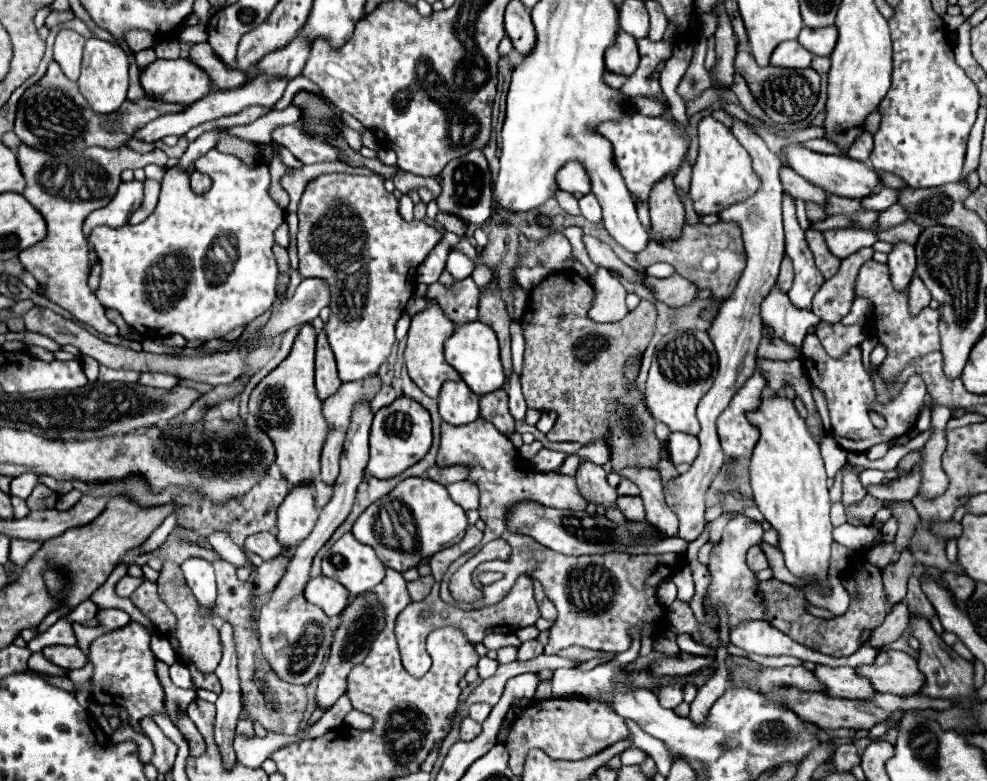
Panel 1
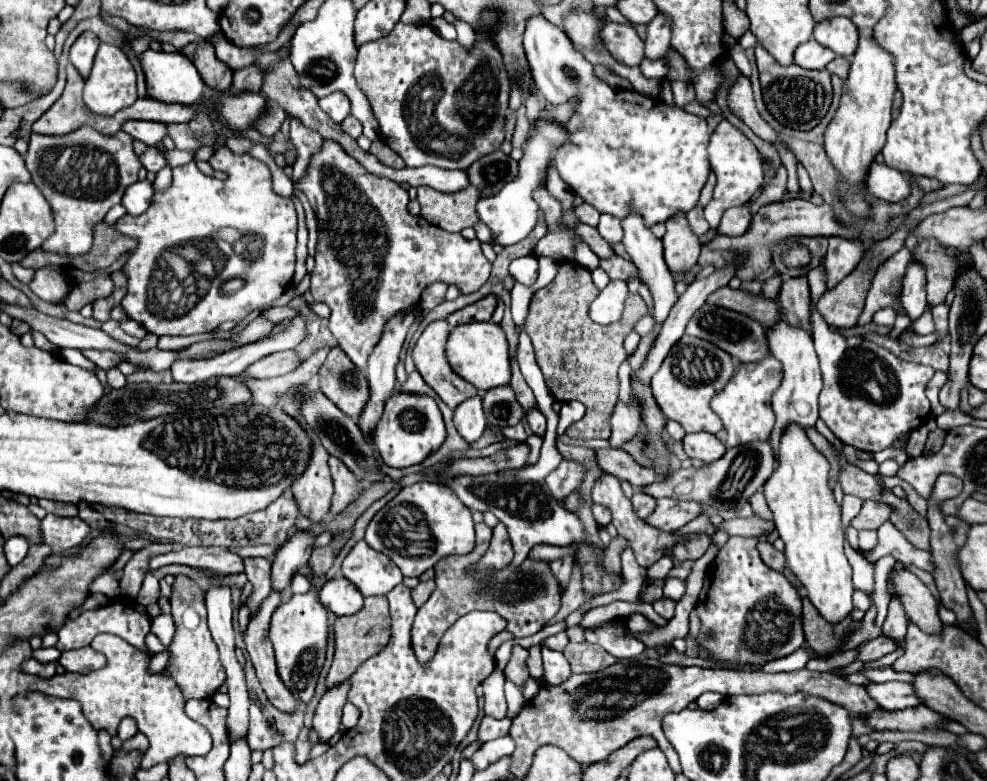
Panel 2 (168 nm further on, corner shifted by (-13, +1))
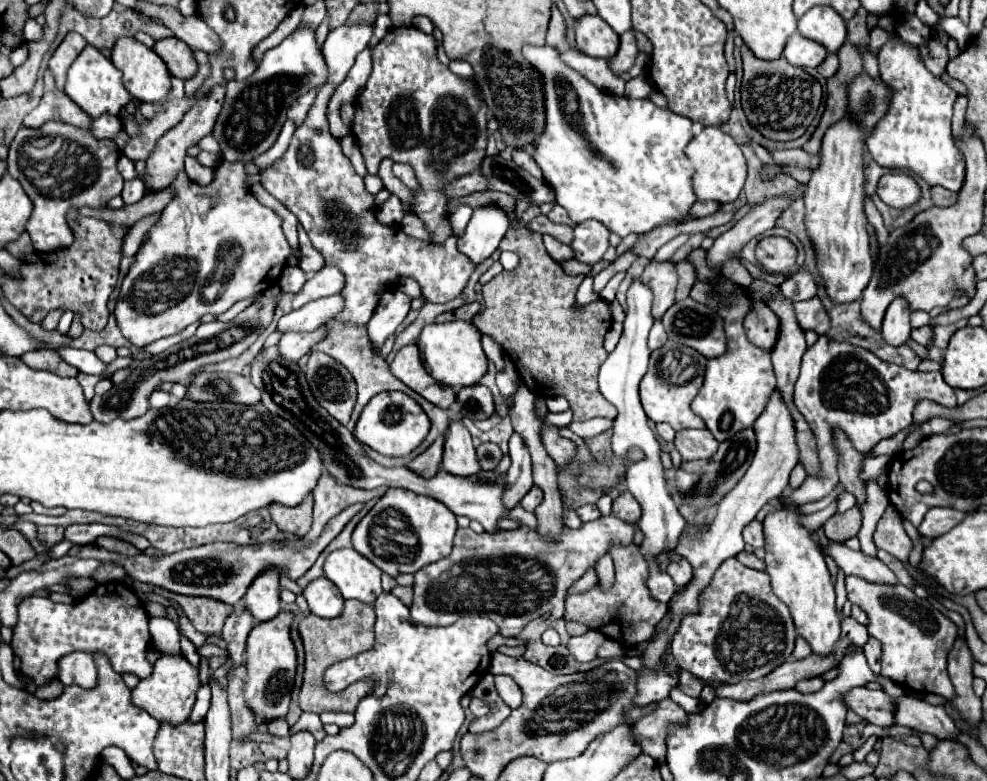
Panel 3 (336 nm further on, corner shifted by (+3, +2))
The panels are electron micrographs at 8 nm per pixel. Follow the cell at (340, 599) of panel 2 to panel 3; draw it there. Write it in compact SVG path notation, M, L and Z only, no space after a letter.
M324 576L316 578L314 582L310 582L306 586L304 598L308 600L310 612L320 616L320 618L336 618L342 612L342 606L344 606L342 594Z

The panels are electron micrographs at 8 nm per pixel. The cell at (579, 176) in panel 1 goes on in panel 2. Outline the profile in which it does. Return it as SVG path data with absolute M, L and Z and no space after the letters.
M534 15L526 23L524 51L530 65L530 73L536 89L548 103L564 103L570 97L580 97L576 113L568 121L570 145L562 147L556 155L556 169L570 189L586 203L594 205L600 213L608 211L622 219L630 209L642 213L648 227L664 223L674 213L688 213L700 197L700 191L708 179L710 163L706 155L710 129L704 117L686 113L678 105L666 105L660 99L652 99L638 91L614 91L592 73L592 63L586 61L570 43L566 33L546 21L542 15Z

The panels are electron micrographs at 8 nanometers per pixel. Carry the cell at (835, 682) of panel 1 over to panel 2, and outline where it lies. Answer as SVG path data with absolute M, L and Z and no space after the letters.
M888 681L888 683L866 683L864 685L868 695L884 709L894 711L894 709L906 709L906 707L916 707L922 701L914 695L914 689L910 683L898 683L898 681Z

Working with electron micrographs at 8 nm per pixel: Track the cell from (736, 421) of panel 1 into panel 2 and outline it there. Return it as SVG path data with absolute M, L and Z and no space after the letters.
M772 355L758 363L740 363L732 381L712 399L714 413L722 419L726 445L738 447L752 441L768 441L774 429L774 411L770 405L772 393L780 387L780 361Z

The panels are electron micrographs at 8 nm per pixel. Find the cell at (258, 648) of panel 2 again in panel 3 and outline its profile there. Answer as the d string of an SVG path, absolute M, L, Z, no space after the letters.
M272 720L268 724L268 732L274 734L274 736L280 736L280 738L288 738L290 736L290 726L286 720Z

